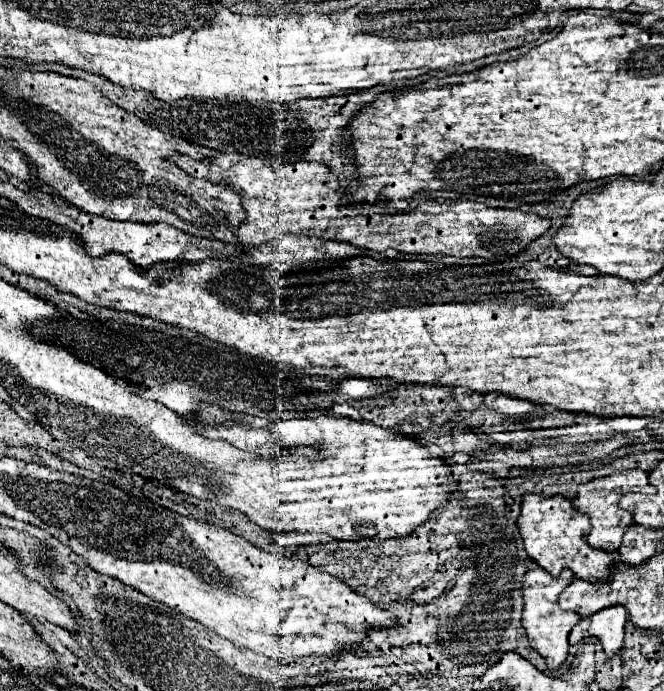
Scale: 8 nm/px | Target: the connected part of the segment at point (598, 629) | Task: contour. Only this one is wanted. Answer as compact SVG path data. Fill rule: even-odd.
M610 606L602 612L596 612L594 616L582 618L580 624L570 634L570 644L578 644L584 638L598 638L602 642L602 648L610 658L620 654L624 648L624 626L628 620L626 608Z

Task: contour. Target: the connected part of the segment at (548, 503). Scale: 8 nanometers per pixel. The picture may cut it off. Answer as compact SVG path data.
M526 494L518 518L518 528L524 538L524 546L530 560L534 560L540 568L544 568L552 576L558 576L564 568L570 568L576 578L582 578L586 582L606 582L616 570L614 554L596 550L588 544L586 540L590 532L588 516L580 514L562 496L542 498L536 494Z

